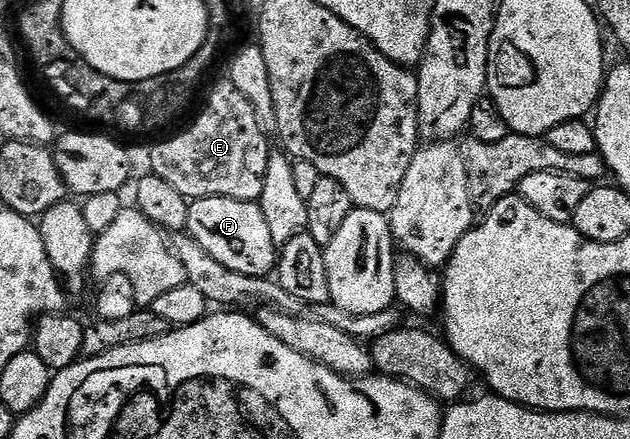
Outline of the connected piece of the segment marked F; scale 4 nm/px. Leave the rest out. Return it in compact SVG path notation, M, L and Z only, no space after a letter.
M225 197L196 199L189 209L186 234L192 235L209 257L221 261L225 269L233 269L249 277L267 277L276 270L277 245L269 234L265 213L261 213L258 202L246 203Z

